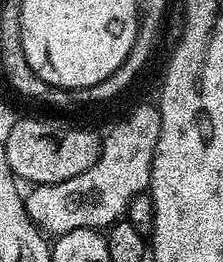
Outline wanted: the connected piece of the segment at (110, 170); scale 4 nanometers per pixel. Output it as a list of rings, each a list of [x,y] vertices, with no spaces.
[[[138,105],[122,121],[118,122],[101,140],[99,159],[86,171],[67,181],[39,184],[25,196],[25,207],[31,220],[47,234],[59,236],[74,229],[106,229],[117,222],[128,209],[129,201],[149,188],[153,155],[161,135],[161,115],[155,105]]]

